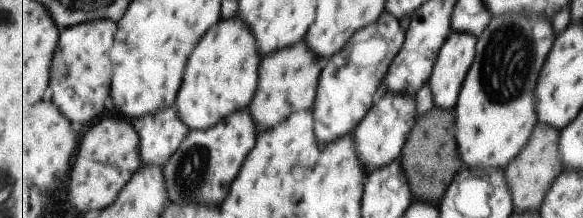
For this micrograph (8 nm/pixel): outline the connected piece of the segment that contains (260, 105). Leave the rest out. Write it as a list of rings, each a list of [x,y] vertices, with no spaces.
[[[298,43],[288,51],[278,51],[276,55],[266,55],[260,66],[260,89],[252,101],[250,109],[256,119],[260,131],[268,131],[278,123],[286,121],[286,117],[296,109],[312,110],[319,90],[319,81],[322,77],[325,62],[318,61],[306,43]]]

